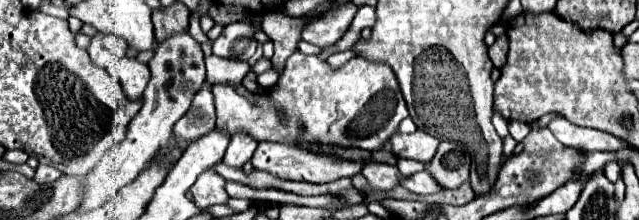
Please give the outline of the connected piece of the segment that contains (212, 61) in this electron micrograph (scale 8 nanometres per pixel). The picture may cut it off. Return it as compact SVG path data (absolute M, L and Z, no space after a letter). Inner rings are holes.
M207 56L205 58L207 64L207 78L205 84L215 86L215 84L241 84L241 80L245 78L249 64L247 62L235 62L235 60L223 60L217 56Z

